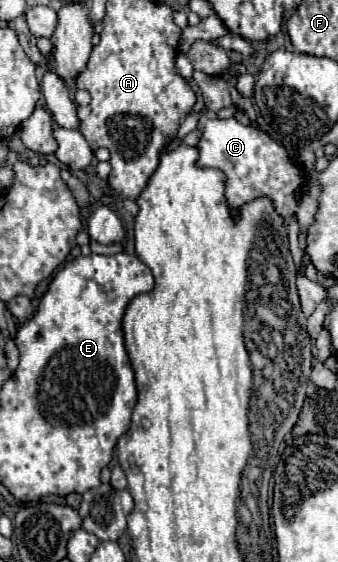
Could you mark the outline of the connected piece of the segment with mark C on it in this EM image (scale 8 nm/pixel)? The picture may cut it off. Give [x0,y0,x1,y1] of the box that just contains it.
[196,111,304,219]

